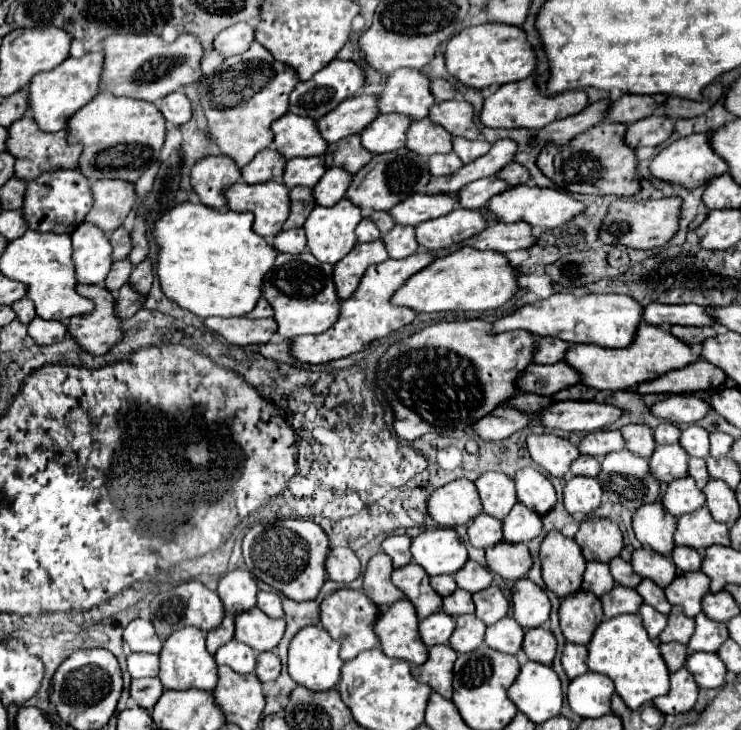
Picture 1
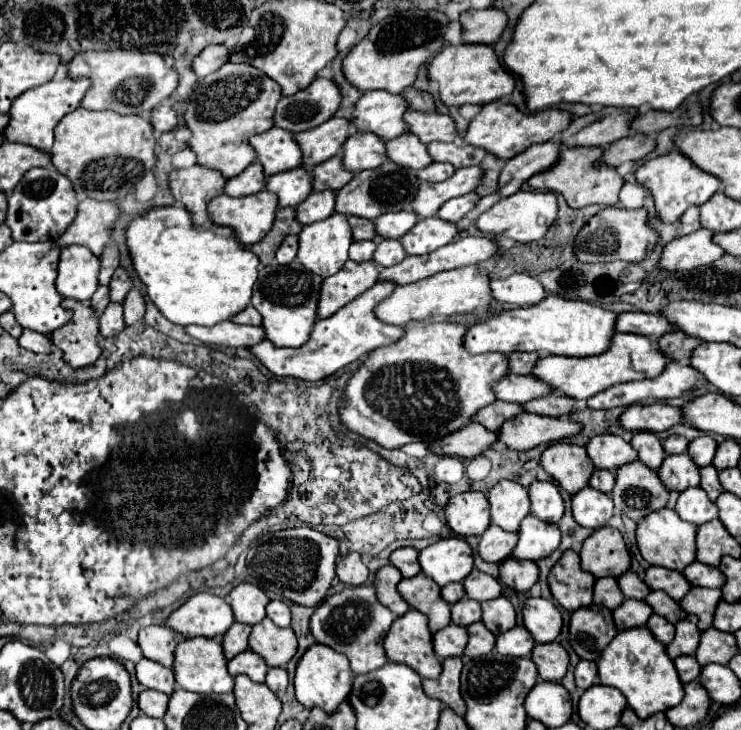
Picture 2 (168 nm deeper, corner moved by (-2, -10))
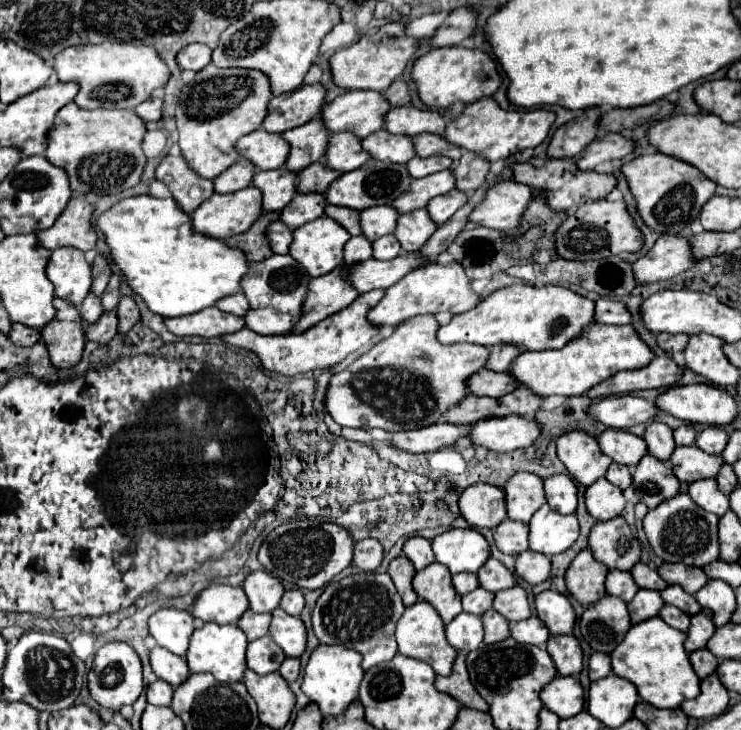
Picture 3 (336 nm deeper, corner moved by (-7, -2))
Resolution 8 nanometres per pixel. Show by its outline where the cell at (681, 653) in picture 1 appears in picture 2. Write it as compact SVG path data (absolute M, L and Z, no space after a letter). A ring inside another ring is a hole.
M684 655L680 659L674 659L674 665L676 665L676 671L678 671L682 683L694 681L700 675L700 669L702 669L700 663L694 657L690 657L690 655Z

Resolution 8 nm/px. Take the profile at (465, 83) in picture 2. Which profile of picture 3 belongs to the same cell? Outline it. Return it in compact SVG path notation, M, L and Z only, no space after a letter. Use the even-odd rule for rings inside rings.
M443 47L431 49L413 63L411 79L419 99L429 109L451 107L455 101L473 103L483 97L491 97L501 85L501 75L497 73L495 61L481 49L463 49L463 47ZM451 103L451 105L445 105Z

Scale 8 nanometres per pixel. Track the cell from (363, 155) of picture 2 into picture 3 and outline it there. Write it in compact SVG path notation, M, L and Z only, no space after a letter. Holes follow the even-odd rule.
M335 133L329 135L327 151L325 151L325 167L347 173L361 167L369 155L361 149L361 139L353 133Z

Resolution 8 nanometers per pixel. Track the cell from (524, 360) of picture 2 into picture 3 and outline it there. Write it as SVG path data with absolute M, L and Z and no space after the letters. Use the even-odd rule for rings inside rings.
M493 345L489 347L489 363L485 365L491 371L507 371L511 361L521 353L519 347L513 345Z

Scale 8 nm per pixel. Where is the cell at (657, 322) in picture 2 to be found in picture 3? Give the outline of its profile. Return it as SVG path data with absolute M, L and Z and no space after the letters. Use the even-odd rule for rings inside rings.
M597 299L595 301L595 323L603 325L627 325L631 323L631 315L627 307L621 301L611 301L611 299Z

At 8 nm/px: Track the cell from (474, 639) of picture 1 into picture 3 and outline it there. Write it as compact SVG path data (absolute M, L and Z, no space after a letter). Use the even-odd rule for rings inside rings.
M489 609L481 619L485 625L485 639L483 639L485 643L497 643L497 641L507 639L511 635L511 631L509 631L511 623L501 613Z

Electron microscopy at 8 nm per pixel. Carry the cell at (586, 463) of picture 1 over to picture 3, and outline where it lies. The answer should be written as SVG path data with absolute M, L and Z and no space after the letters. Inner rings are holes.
M613 463L613 465L609 467L609 471L607 471L605 479L609 479L611 483L615 483L615 485L617 485L617 487L621 487L621 489L631 487L631 483L633 483L631 469L629 469L629 467L625 467L625 465L621 465L621 463Z

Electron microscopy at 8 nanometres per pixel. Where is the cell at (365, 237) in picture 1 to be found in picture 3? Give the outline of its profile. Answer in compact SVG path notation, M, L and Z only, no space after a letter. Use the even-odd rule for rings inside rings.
M363 235L351 237L349 243L345 243L343 263L345 263L345 265L357 265L357 263L363 263L365 259L371 257L371 253L373 253L371 243L369 243Z

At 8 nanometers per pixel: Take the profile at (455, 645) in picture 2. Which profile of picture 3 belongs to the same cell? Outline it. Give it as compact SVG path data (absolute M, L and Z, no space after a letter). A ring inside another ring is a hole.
M461 613L457 615L447 627L447 641L457 649L457 651L473 651L481 645L483 641L483 623L477 615Z

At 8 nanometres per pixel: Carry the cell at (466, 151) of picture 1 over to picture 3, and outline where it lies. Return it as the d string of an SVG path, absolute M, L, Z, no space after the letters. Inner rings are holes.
M421 133L415 135L413 139L413 149L419 157L431 157L431 155L445 155L451 157L455 163L461 157L461 149L457 149L457 145L447 143L443 137L439 135L429 135L429 133Z

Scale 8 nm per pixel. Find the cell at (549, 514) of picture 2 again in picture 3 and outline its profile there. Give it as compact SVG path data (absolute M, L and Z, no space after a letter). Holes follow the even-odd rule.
M553 475L545 479L545 495L551 509L559 513L575 513L577 487L569 475Z

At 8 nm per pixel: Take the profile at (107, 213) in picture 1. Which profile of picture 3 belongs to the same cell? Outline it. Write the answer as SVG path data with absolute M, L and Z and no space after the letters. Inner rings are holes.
M83 197L71 199L65 211L57 217L57 223L37 233L39 243L49 251L59 247L75 247L79 251L91 251L97 241L95 231L91 231L91 213L93 205L89 205Z

